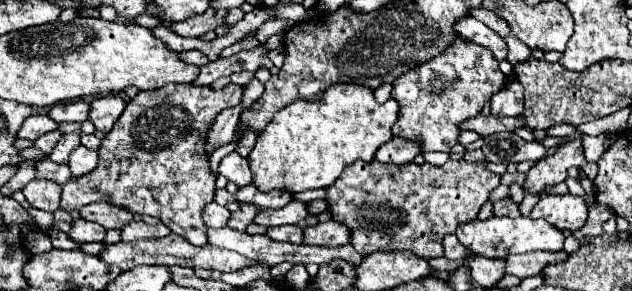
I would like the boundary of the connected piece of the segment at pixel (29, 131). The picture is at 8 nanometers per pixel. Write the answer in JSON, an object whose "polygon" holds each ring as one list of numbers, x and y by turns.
{"polygon":[[32,115,22,123,18,137,28,139,28,141,36,141,40,135,54,131,54,129,56,129,56,121,52,121,48,115]]}

